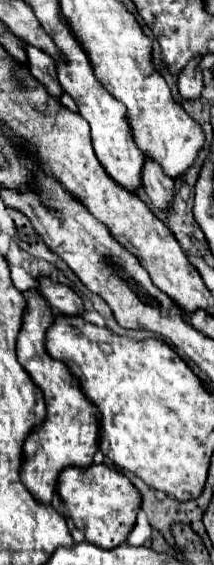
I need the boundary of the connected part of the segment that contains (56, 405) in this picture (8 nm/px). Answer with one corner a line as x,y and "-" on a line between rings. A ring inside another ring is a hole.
27,289
23,295
27,299
27,311
17,337
17,359
31,375
33,383
43,391
47,417
23,445
21,481
41,503
49,503
55,493
61,469
71,465
89,467
93,463
93,447
99,435
99,409
83,395
79,379
67,369
67,365
49,357
45,351
45,331
55,319
51,305
41,297
39,289

